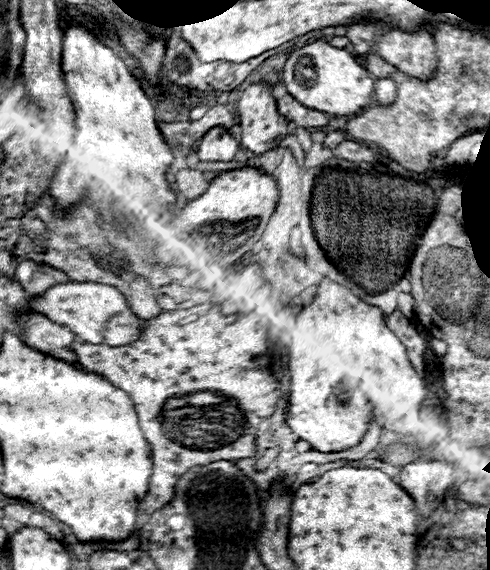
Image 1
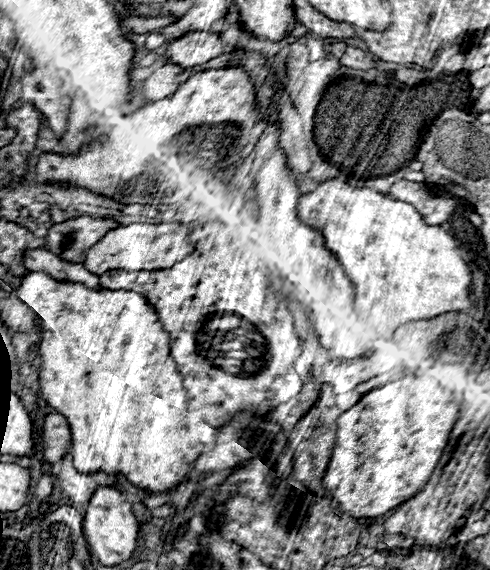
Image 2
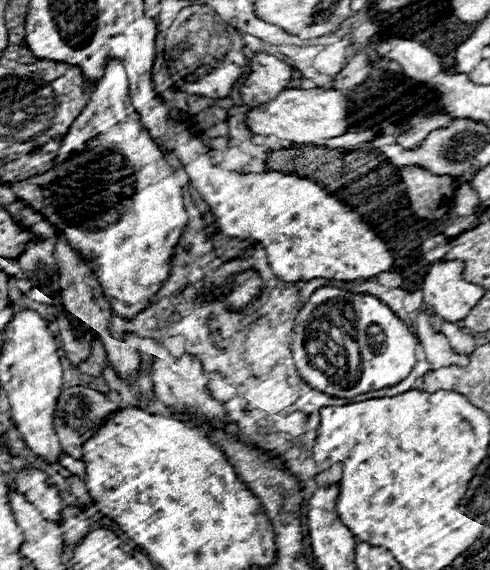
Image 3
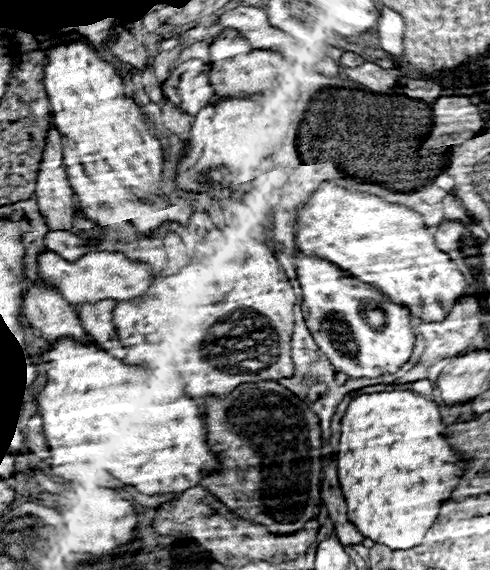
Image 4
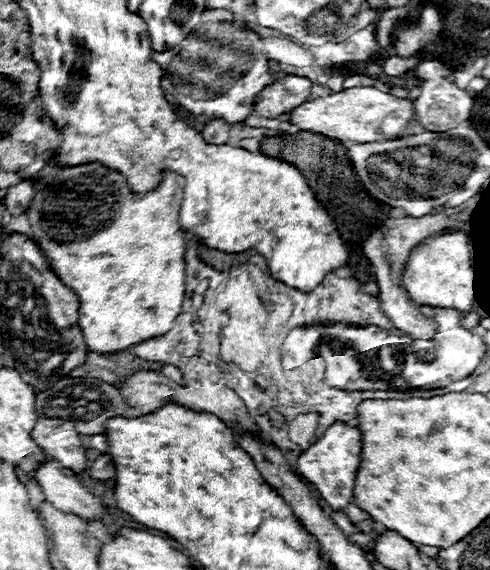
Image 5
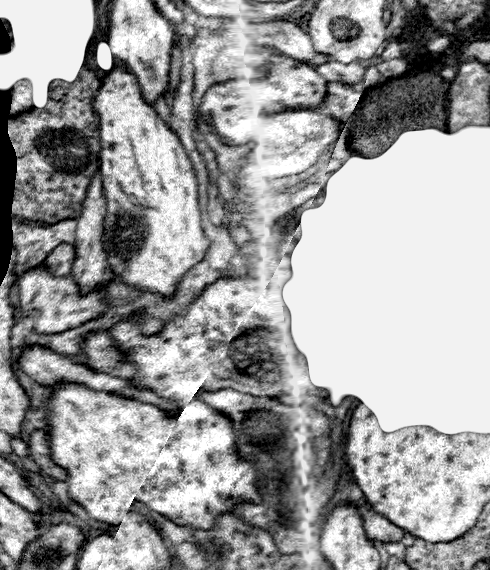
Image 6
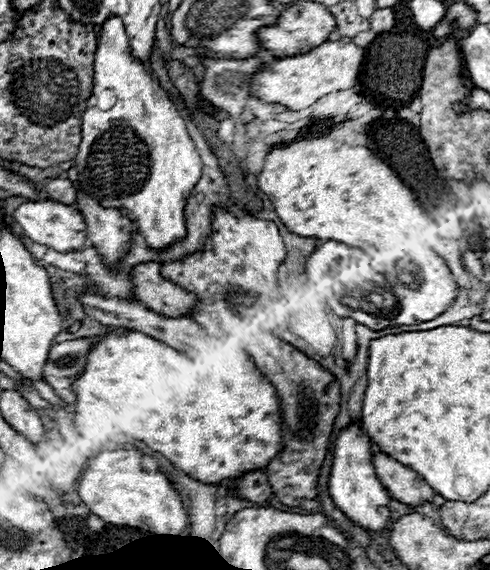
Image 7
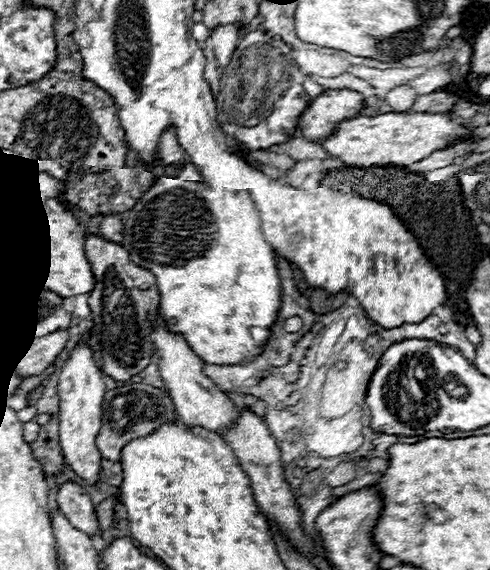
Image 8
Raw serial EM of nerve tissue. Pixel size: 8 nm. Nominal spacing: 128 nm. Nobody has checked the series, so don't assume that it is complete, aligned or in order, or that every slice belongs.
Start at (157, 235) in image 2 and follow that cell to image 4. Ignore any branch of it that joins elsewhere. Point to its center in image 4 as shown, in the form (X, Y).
(99, 276)

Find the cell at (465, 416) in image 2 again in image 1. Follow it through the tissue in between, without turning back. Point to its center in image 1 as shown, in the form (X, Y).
(426, 481)

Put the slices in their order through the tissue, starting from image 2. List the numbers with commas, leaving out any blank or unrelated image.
2, 1, 4, 6, 7, 3, 8, 5

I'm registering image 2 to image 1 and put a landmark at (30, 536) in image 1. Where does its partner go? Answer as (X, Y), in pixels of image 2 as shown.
(108, 516)

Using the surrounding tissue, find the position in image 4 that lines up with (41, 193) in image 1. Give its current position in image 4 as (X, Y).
(23, 178)

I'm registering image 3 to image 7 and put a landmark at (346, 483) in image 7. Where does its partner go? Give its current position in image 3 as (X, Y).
(320, 563)

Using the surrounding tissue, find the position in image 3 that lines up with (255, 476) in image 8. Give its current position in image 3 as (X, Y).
(237, 458)

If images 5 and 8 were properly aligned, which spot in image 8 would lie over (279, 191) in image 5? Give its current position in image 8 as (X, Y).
(370, 230)

